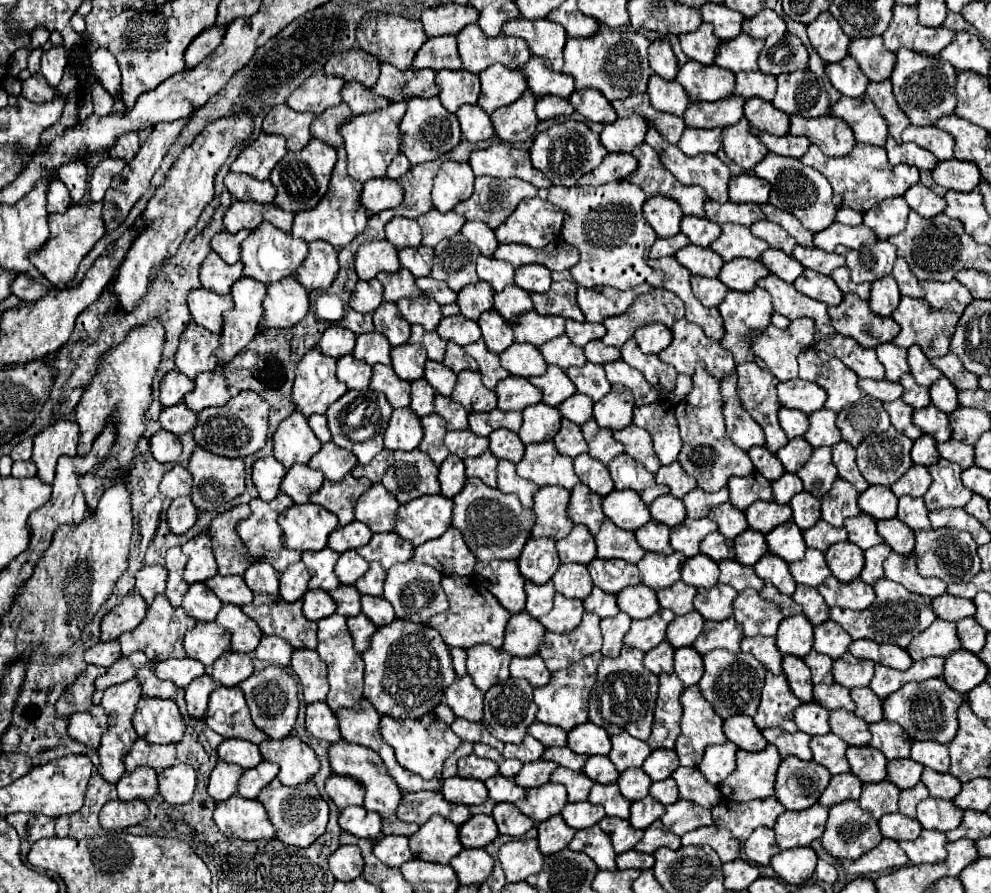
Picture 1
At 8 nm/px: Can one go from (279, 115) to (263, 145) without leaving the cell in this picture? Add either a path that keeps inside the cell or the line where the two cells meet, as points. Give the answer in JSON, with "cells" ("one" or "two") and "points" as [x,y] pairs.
{"cells":"two","points":[[263,131],[266,134],[283,136],[286,141],[286,148],[289,151]]}

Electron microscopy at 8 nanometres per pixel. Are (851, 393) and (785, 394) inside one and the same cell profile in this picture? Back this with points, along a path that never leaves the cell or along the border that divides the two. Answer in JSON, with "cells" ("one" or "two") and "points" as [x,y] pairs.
{"cells":"two","points":[[799,379],[815,382],[816,384],[818,384],[818,386],[821,386],[826,391],[827,400],[824,404],[825,407]]}

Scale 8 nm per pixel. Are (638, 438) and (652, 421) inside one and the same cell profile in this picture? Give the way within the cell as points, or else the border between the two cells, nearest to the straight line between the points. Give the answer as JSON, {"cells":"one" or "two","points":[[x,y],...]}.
{"cells":"two","points":[[633,423],[640,428],[644,428],[644,430],[648,430],[652,435],[653,449],[663,465]]}

